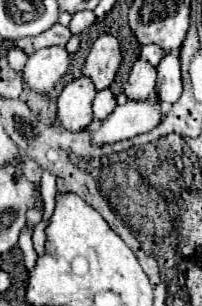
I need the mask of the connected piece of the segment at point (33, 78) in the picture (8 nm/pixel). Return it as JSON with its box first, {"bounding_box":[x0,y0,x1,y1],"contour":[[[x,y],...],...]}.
{"bounding_box":[23,46,69,92],"contour":[[[49,46],[33,52],[23,68],[25,86],[35,92],[49,92],[67,72],[69,54],[63,46]]]}

